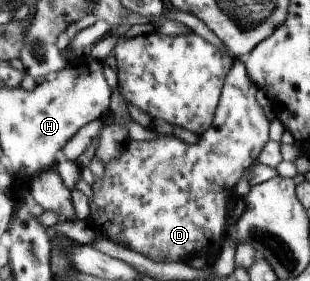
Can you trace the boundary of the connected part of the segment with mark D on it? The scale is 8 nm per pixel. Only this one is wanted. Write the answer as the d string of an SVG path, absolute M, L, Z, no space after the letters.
M235 59L225 77L213 123L196 143L184 143L172 134L158 135L153 140L130 140L119 158L104 164L103 177L95 177L90 195L90 221L113 242L155 262L187 263L195 257L211 259L217 256L225 237L225 215L231 191L235 189L240 175L252 165L268 141L270 121L257 104L258 91L248 77L243 61Z

